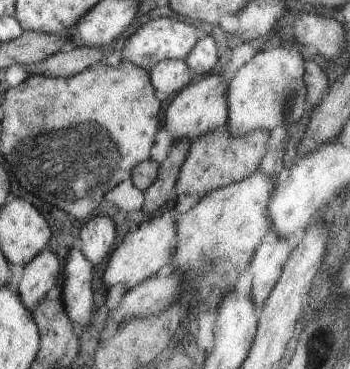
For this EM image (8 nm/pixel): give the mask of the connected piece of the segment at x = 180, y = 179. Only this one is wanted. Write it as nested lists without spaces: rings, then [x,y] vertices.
[[[225,125],[190,141],[186,157],[180,166],[175,181],[175,197],[188,193],[197,195],[199,199],[208,192],[234,182],[239,182],[259,166],[265,152],[269,133],[264,130],[252,130],[243,136],[232,137],[227,132]]]

